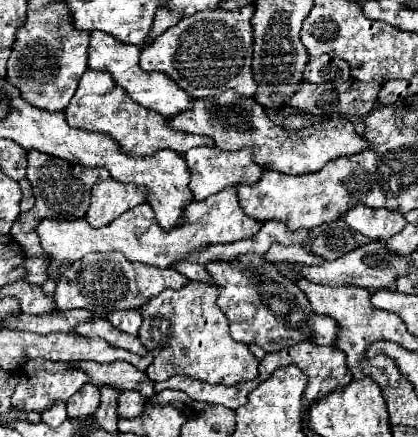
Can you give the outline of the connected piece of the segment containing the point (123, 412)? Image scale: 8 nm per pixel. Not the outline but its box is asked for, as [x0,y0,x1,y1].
[117,390,143,418]

